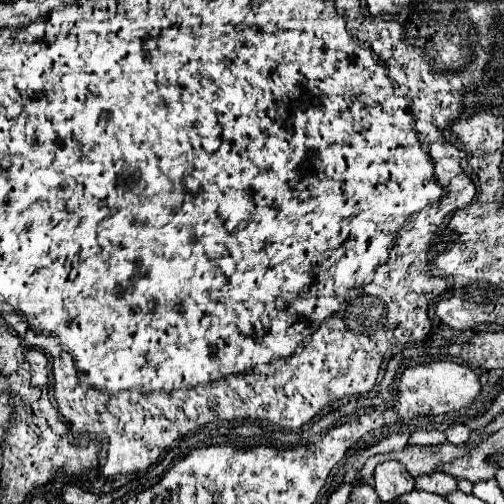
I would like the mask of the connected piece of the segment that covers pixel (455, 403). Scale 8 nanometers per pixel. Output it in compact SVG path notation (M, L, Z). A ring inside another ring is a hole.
M438 360L438 362L408 366L400 376L396 392L398 392L398 400L394 404L394 410L404 422L408 422L414 418L438 416L466 408L480 394L480 380L476 372L470 370L466 364L458 364L452 360Z

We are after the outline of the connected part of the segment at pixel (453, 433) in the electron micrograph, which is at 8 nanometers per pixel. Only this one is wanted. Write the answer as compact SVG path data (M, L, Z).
M452 424L450 428L444 430L444 436L452 444L460 444L460 442L464 444L468 440L468 436L470 436L470 428L464 426L464 424Z

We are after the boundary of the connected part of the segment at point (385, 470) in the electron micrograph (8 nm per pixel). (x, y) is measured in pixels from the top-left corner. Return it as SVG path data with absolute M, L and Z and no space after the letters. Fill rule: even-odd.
M382 462L374 470L374 488L382 502L392 502L398 494L410 492L414 488L414 478L406 474L400 462Z

